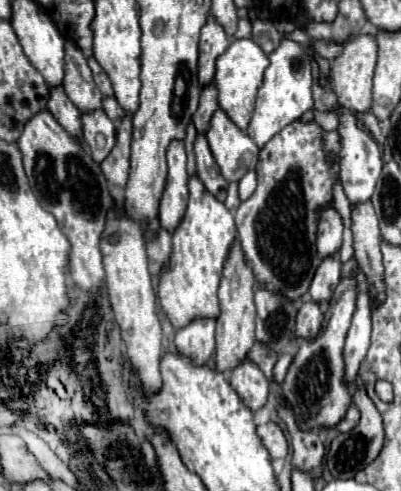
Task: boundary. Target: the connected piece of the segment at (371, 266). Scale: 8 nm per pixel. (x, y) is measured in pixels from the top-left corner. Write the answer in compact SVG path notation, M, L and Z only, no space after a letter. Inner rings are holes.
M371 202L357 204L353 208L353 246L355 246L355 260L359 268L365 272L369 284L371 284L371 294L373 294L373 304L385 298L385 284L383 284L383 258L381 258L381 234L379 234L379 224L377 216L373 212Z

